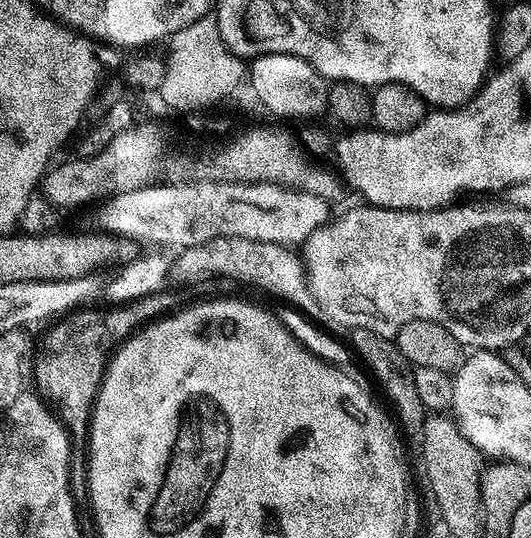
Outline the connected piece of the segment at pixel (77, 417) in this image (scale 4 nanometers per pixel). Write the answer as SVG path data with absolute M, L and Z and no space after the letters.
M170 290L154 292L145 298L131 300L127 304L108 307L108 312L72 311L56 319L50 325L52 328L44 334L43 345L38 345L37 355L33 360L36 384L34 387L57 413L70 435L72 496L82 497L82 492L84 495L89 488L88 465L84 463L89 456L89 425L113 353L123 341L130 340L136 332L146 329L148 324L174 313L180 307L178 304L177 293Z

